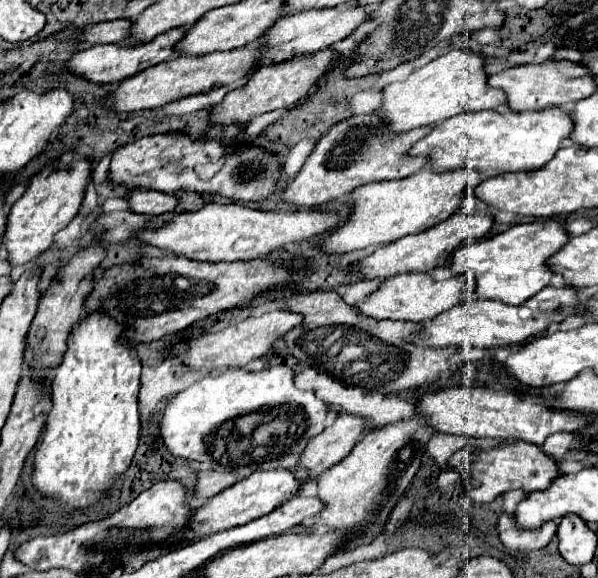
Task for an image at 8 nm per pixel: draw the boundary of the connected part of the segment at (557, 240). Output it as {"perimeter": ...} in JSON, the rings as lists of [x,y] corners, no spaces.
{"perimeter":[[[537,220],[529,224],[515,224],[509,230],[495,234],[493,238],[465,242],[453,252],[449,268],[453,274],[465,274],[471,278],[467,288],[469,300],[499,300],[511,306],[519,306],[539,290],[543,290],[551,280],[551,270],[547,270],[547,258],[555,254],[569,240],[563,222],[557,220]]]}

